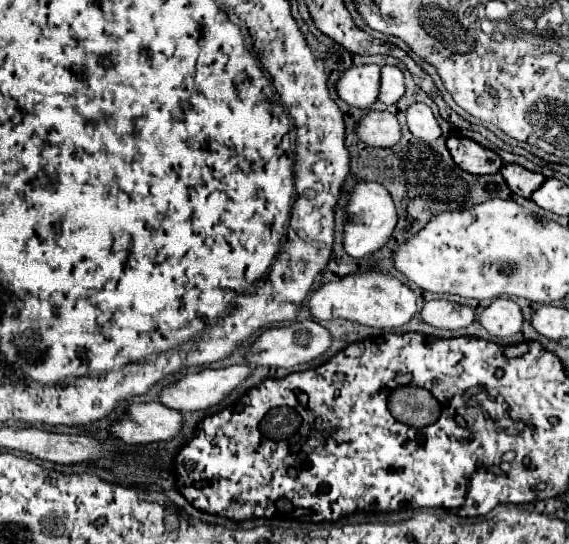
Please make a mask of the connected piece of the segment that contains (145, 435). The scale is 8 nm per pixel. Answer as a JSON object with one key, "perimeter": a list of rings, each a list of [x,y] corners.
{"perimeter":[[[161,402],[131,404],[129,414],[109,428],[109,432],[127,444],[147,444],[173,440],[183,430],[183,412],[167,408]]]}

